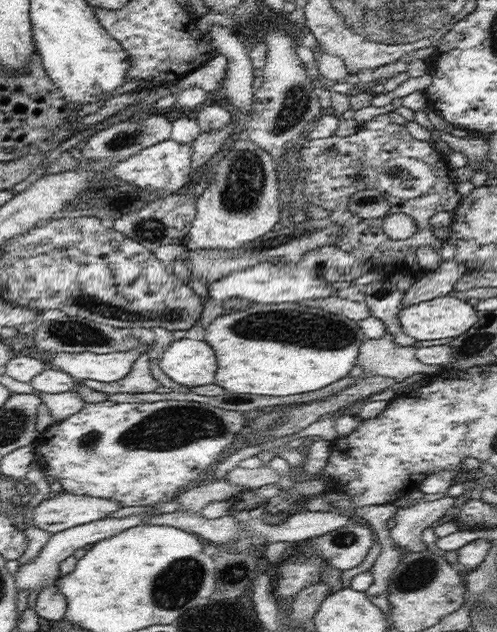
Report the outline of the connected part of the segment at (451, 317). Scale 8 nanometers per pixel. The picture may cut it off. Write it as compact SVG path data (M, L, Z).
M449 295L411 304L399 313L403 332L419 341L458 337L467 332L477 321L476 310L471 304Z

